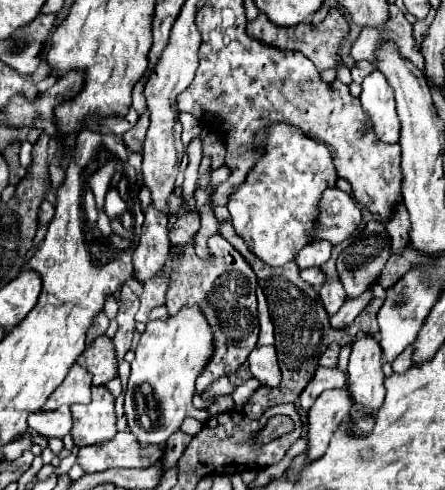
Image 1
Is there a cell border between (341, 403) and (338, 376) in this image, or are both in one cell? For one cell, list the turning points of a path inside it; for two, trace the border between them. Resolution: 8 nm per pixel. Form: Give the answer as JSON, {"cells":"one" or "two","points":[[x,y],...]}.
{"cells":"two","points":[[307,412],[315,403],[317,397],[323,394],[323,391],[338,389],[347,384]]}

